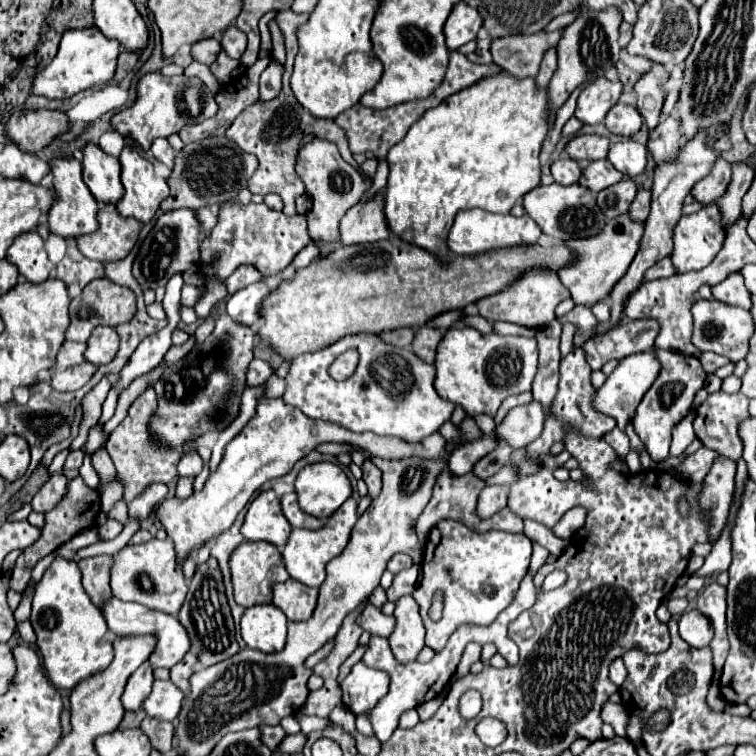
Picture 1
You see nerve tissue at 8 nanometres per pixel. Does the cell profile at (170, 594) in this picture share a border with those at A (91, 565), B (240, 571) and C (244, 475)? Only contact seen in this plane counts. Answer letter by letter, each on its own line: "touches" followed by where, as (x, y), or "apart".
A: touches (110, 576)
B: apart
C: touches (175, 551)

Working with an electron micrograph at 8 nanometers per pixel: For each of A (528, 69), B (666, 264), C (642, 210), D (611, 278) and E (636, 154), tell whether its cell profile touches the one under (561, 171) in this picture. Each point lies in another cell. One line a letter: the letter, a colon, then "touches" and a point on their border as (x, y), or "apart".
A: apart
B: apart
C: apart
D: apart
E: apart

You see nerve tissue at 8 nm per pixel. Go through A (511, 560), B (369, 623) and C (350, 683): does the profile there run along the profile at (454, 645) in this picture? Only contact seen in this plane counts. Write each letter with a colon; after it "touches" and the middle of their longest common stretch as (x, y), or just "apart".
A: touches (484, 624)
B: touches (380, 636)
C: touches (388, 678)

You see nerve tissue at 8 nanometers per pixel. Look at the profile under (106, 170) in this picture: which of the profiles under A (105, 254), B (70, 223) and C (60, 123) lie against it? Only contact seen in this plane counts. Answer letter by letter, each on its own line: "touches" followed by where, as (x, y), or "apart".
A: touches (107, 203)
B: touches (87, 186)
C: apart

